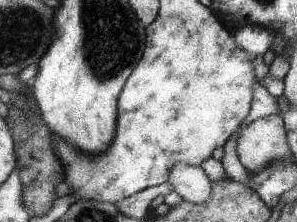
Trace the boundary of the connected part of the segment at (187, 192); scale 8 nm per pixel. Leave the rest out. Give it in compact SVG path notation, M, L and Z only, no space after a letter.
M177 163L171 168L167 182L182 200L201 204L210 198L212 182L199 166Z

